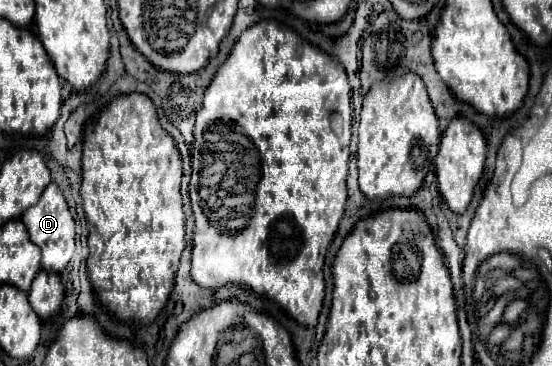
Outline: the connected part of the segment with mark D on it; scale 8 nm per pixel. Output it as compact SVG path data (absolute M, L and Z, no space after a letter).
M50 182L48 190L44 190L44 194L40 196L40 202L22 214L22 222L28 230L30 240L42 250L42 270L60 274L74 252L74 220L62 196L62 190L54 182Z

